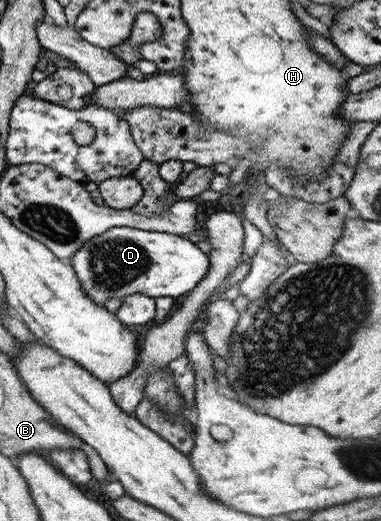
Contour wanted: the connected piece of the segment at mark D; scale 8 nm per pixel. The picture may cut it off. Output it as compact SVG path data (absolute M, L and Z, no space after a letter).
M116 226L85 241L70 257L70 265L79 279L81 289L95 305L103 306L108 298L123 298L129 294L141 293L155 298L178 298L191 292L209 270L209 259L195 243L176 234L137 230L128 226Z

